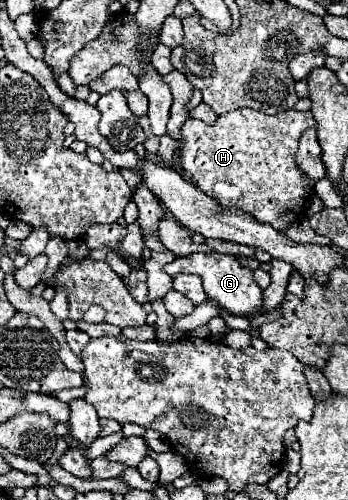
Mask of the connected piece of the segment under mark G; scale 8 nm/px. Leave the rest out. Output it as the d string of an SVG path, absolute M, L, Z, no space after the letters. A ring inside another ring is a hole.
M220 252L190 254L190 256L176 258L174 262L170 262L170 266L166 266L166 272L170 276L174 276L178 272L200 276L208 298L216 300L230 314L246 314L246 312L254 314L254 312L258 312L262 308L262 288L254 282L252 270L244 268L240 264L238 256L228 256L228 254L220 254Z

